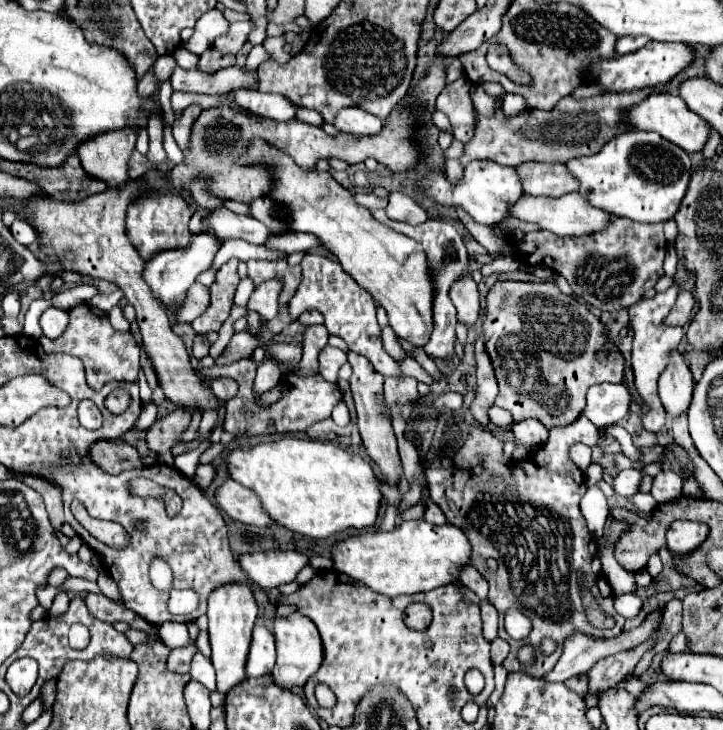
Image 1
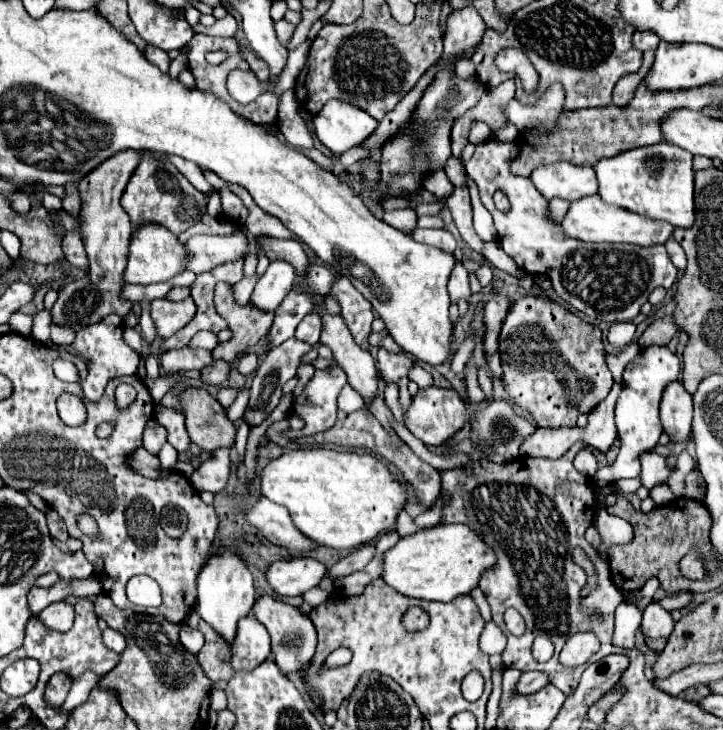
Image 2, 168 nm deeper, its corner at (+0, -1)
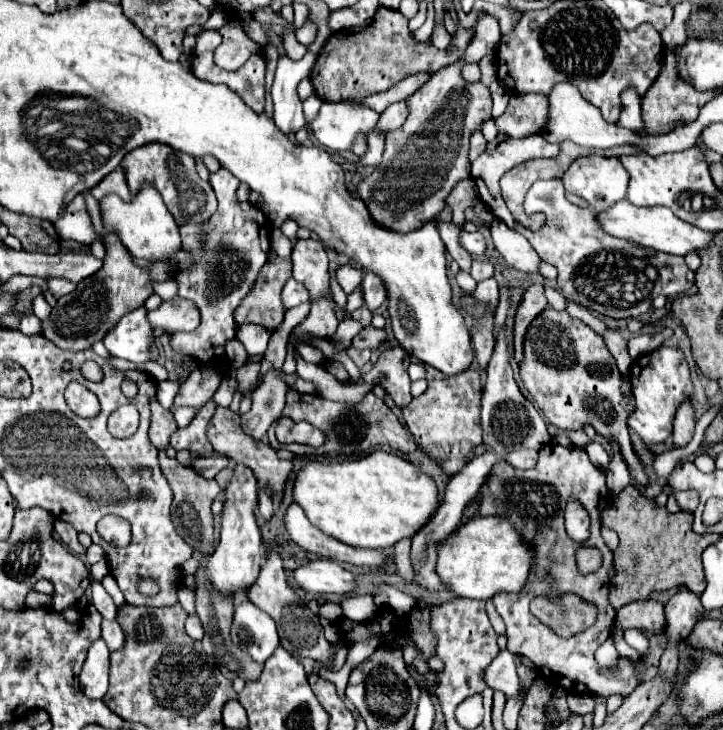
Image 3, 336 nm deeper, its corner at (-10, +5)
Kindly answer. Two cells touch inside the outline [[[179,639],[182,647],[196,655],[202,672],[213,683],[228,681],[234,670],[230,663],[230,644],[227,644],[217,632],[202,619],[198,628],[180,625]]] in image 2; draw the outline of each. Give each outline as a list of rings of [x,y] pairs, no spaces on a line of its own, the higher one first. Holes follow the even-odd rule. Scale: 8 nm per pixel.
[[[203,619],[199,621],[198,629],[204,636],[203,648],[196,654],[202,672],[213,683],[230,680],[234,674],[230,663],[230,644],[218,637],[217,632],[214,632]]]
[[[180,625],[179,639],[182,647],[190,654],[199,654],[204,645],[204,636],[198,628]]]

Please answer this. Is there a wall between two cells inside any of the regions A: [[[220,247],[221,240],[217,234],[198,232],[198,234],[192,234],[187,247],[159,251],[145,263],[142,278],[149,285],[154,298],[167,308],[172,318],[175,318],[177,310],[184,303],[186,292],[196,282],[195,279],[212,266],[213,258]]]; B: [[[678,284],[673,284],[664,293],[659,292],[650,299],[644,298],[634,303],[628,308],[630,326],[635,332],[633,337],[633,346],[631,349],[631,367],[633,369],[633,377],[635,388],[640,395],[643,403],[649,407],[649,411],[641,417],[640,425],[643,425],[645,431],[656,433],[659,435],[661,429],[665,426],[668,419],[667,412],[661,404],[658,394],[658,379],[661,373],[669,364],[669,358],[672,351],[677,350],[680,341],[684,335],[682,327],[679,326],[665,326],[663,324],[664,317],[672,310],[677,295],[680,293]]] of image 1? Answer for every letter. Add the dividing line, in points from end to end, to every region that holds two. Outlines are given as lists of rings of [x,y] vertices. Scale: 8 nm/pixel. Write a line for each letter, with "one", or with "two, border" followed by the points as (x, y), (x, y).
A: one
B: one

